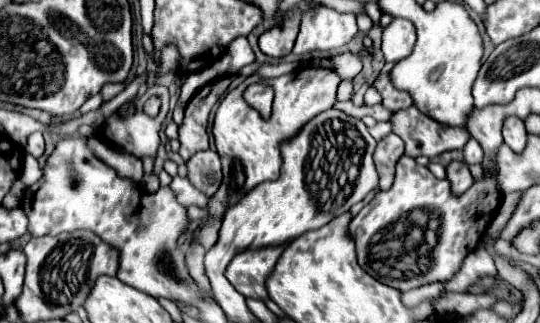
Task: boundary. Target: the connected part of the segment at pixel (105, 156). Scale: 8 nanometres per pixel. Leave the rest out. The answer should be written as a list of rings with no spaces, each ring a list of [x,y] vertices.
[[[89,137],[88,146],[92,149],[94,155],[102,155],[102,161],[110,167],[114,167],[118,171],[118,175],[142,181],[142,161],[134,155],[116,151],[112,145],[108,145],[105,141],[100,141],[99,138]]]

